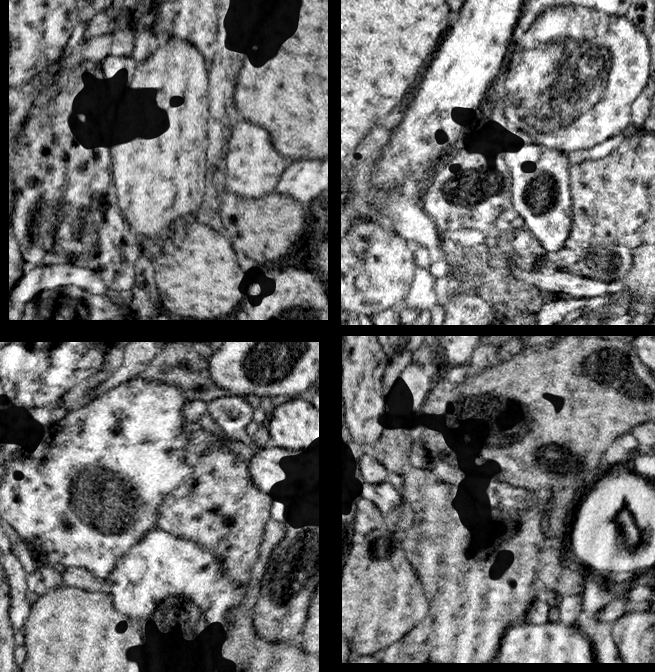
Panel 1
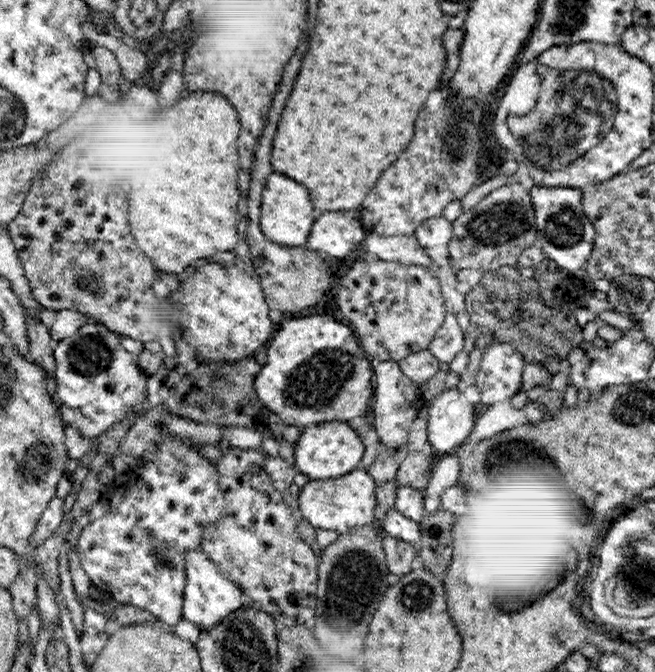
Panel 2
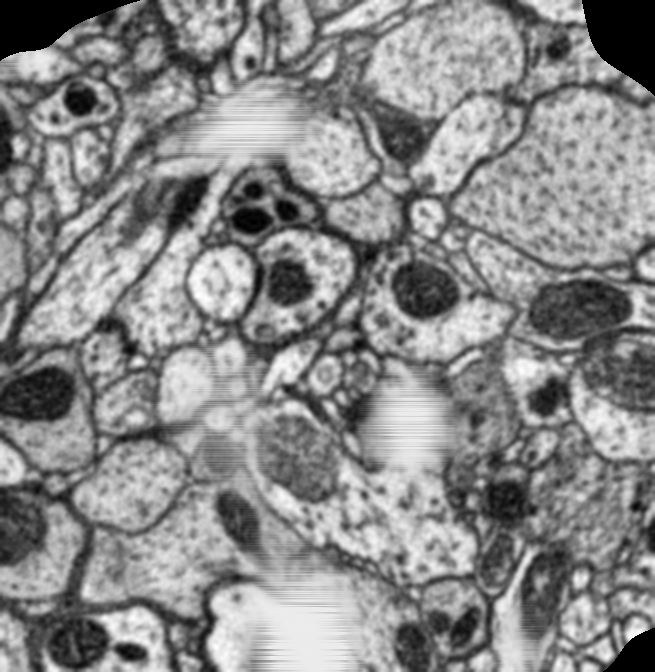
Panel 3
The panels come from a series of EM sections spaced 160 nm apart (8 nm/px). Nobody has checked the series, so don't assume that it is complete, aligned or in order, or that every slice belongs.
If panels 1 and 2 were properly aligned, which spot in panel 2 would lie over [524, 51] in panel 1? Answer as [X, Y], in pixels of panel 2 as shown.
[530, 81]

